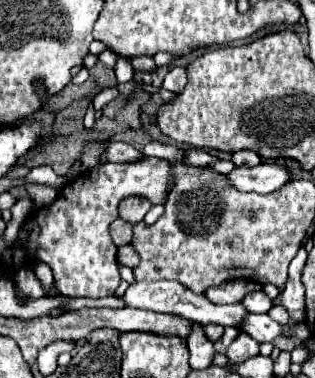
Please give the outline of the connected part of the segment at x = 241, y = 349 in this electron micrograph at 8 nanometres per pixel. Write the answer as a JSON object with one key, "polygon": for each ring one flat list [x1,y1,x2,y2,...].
{"polygon":[[241,332,227,350,227,358,231,362,243,362,243,360,257,356,257,354,259,354,259,344,247,332]]}

